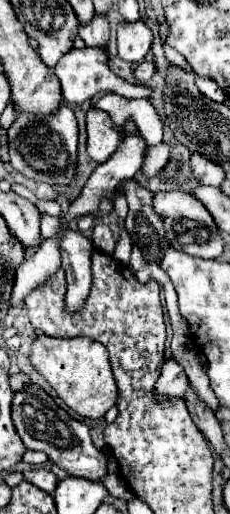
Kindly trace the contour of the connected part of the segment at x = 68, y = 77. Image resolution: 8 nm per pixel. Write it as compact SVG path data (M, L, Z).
M73 48L69 54L65 54L61 58L61 62L57 62L53 72L59 78L61 90L63 90L63 98L69 104L83 104L83 102L93 100L95 96L99 96L103 92L115 92L115 94L125 96L125 98L149 98L153 94L153 90L149 86L131 84L131 82L125 82L119 76L115 76L109 70L109 66L107 66L107 52L105 52L105 48L83 48L83 50Z

